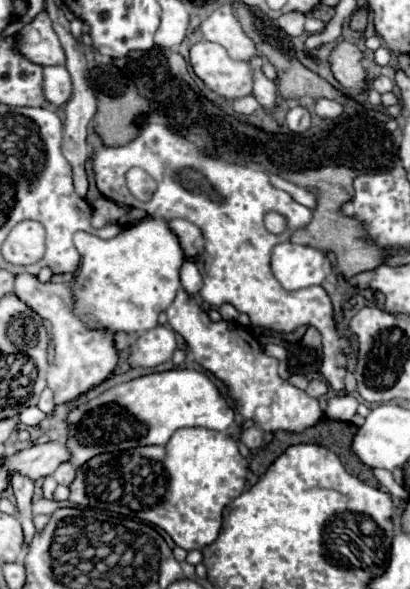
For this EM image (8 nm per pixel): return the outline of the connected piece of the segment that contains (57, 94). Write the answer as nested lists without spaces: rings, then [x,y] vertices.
[[[64,65],[44,69],[44,95],[54,105],[64,105],[72,95],[72,79]]]

